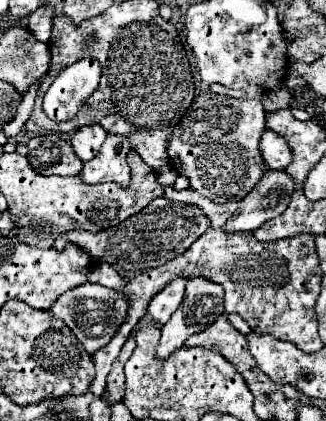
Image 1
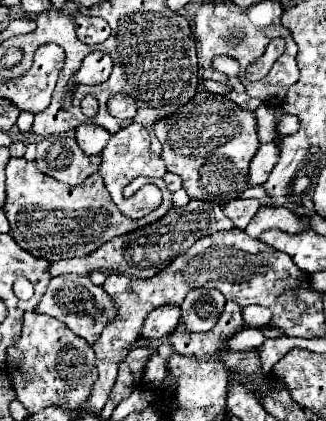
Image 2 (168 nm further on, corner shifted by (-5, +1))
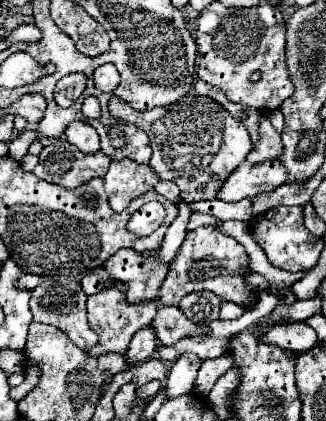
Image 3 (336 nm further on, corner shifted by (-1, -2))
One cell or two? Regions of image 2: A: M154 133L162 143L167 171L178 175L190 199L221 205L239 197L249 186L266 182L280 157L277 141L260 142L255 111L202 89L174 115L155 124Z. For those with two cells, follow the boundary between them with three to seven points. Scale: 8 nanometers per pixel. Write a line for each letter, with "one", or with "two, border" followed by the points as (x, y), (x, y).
A: two, border (261, 143), (249, 162), (248, 187)

